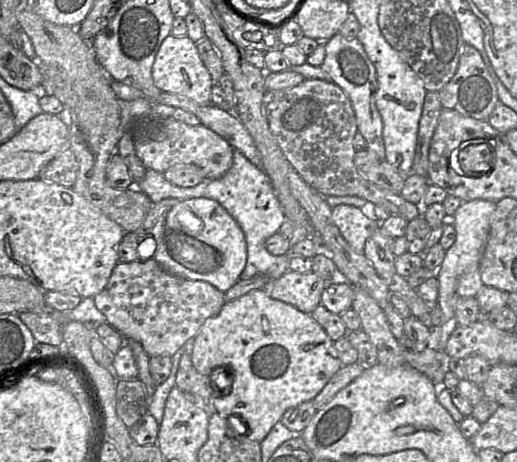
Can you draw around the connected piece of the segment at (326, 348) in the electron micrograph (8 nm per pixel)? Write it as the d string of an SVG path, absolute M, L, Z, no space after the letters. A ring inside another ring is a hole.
M263 288L263 289L256 289L256 290L252 290L252 291L250 291L250 292L248 292L248 293L246 293L246 294L245 294L245 295L243 295L243 296L241 296L241 297L239 297L239 298L236 298L236 299L234 299L234 300L232 300L232 301L228 301L228 302L225 302L225 304L224 304L224 305L223 305L223 306L222 306L222 308L221 308L221 309L220 309L220 310L219 310L219 312L218 312L218 313L217 313L217 314L215 314L215 315L214 315L214 316L212 316L212 317L209 317L209 318L208 318L208 319L206 319L206 320L205 320L205 322L204 322L204 323L203 323L203 325L202 325L202 326L201 326L201 328L200 328L200 329L199 329L199 331L198 331L198 332L197 332L197 334L196 334L196 335L195 335L195 338L194 338L194 344L193 344L193 348L192 348L192 350L191 350L191 360L192 360L192 364L193 364L193 366L194 366L194 368L195 368L195 369L196 369L196 370L197 370L197 371L198 371L198 372L199 372L199 373L200 373L200 374L201 374L201 375L204 375L204 376L208 376L208 377L210 377L210 382L211 382L211 388L212 388L212 389L213 389L213 393L212 393L212 395L213 395L213 398L212 398L212 406L211 406L211 409L209 409L209 411L210 411L210 412L217 412L217 413L218 413L218 414L219 414L219 415L220 415L220 416L221 416L221 417L222 417L222 418L224 418L224 419L227 419L227 420L228 420L228 422L229 422L229 424L230 424L230 426L231 426L231 428L232 428L232 429L233 429L233 430L234 430L234 431L236 431L236 432L237 432L237 433L238 433L238 434L243 434L243 435L247 435L247 436L248 436L248 437L249 437L249 438L250 438L250 439L253 439L253 440L255 440L255 441L257 441L257 442L259 442L259 443L260 443L260 442L262 442L262 441L263 441L263 440L264 440L264 438L265 438L265 437L266 437L266 436L267 436L267 435L268 435L268 433L269 433L269 432L270 432L270 430L271 430L271 429L272 429L272 428L273 428L273 426L274 426L274 425L275 425L275 424L276 424L276 423L277 423L277 422L279 422L279 421L280 421L280 420L281 420L281 418L282 418L282 416L283 416L283 414L284 414L284 413L285 413L285 411L286 411L286 410L288 410L288 409L289 409L289 408L292 408L292 407L295 407L295 406L298 406L298 405L300 405L300 404L301 404L301 403L303 403L303 402L306 402L306 401L312 401L312 400L313 400L313 399L314 399L314 398L315 398L315 397L316 397L316 396L317 396L317 394L319 394L319 392L321 392L321 390L322 390L322 389L323 389L323 388L324 388L324 387L325 387L325 386L326 386L326 384L327 384L327 383L328 383L328 382L329 382L329 380L330 380L330 379L331 379L331 378L332 378L332 377L333 377L333 376L334 376L334 375L335 375L335 374L336 374L336 373L337 373L337 372L338 372L338 371L339 371L339 370L340 370L340 369L341 369L341 368L342 368L342 366L343 366L343 363L342 363L342 361L341 361L341 360L340 360L340 358L339 358L339 355L338 355L338 351L337 351L337 350L336 350L336 348L335 348L335 346L334 346L334 341L333 341L333 340L332 340L332 339L331 339L331 338L330 338L330 337L329 337L329 336L328 336L328 334L327 334L327 333L326 333L326 331L325 331L325 330L324 330L324 329L323 329L323 328L322 328L322 326L321 326L321 325L320 325L320 324L319 324L319 323L318 323L318 322L317 322L317 321L316 321L316 320L315 320L315 319L314 319L314 318L313 318L313 317L312 317L312 316L311 316L311 315L310 315L310 314L308 314L308 313L304 313L304 312L302 312L302 311L300 311L300 310L298 310L298 309L297 309L297 308L296 308L296 307L294 307L294 306L292 306L292 305L291 305L291 304L288 304L288 303L285 303L285 302L282 302L282 301L280 301L280 300L277 300L277 299L274 299L274 298L272 298L272 297L271 297L271 296L270 296L270 294L269 294L269 292L268 292L268 289L267 289L267 288ZM212 371L213 371L213 375L214 375L214 381L215 381L215 380L218 380L218 381L219 381L219 383L220 383L220 384L222 384L222 385L223 385L223 386L225 386L225 385L226 385L226 384L228 384L228 382L230 382L230 386L229 386L229 389L228 389L228 391L225 391L225 392L224 392L224 393L221 393L221 392L220 392L220 391L221 391L221 389L219 389L219 388L216 388L216 386L215 386L215 384L214 384L214 382L212 382L212 380L211 380L211 373L212 373ZM238 417L241 417L241 418L242 418L242 420L243 420L243 421L244 421L244 423L245 423L245 424L246 424L246 426L247 426L247 430L246 430L246 429L245 429L245 428L244 428L244 429L240 429L240 426L239 426L239 425L235 425L235 424L234 424L234 423L235 423L235 422L238 422L238 421L234 421L234 418L238 418Z

